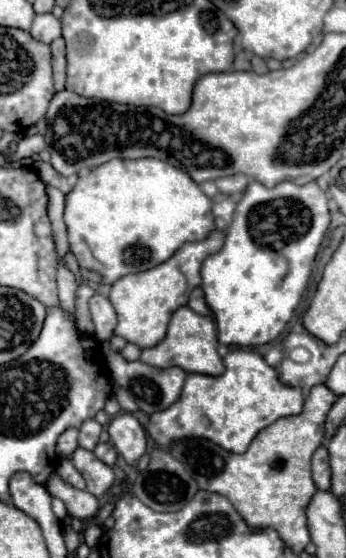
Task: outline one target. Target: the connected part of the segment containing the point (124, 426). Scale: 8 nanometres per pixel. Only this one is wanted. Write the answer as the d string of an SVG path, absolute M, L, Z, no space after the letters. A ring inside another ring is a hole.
M122 413L110 421L110 441L128 465L136 465L146 453L146 433L138 419L130 413Z

